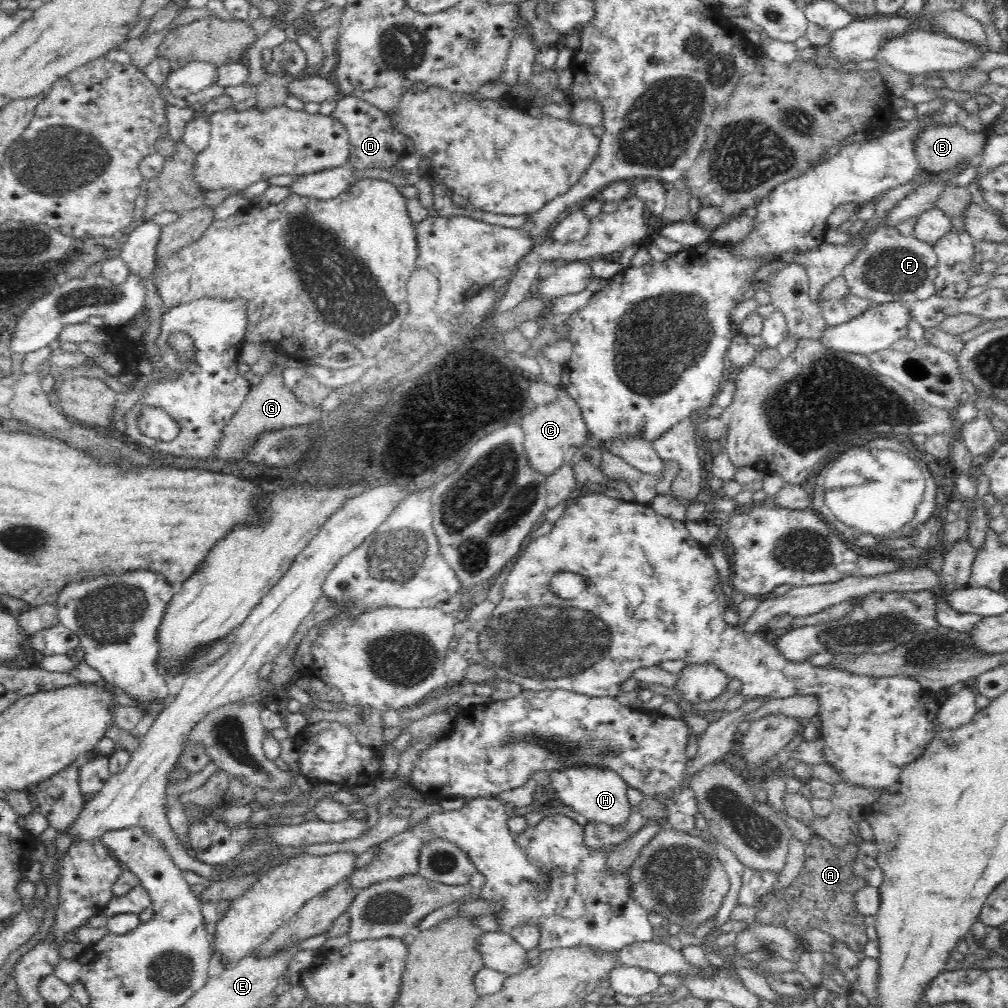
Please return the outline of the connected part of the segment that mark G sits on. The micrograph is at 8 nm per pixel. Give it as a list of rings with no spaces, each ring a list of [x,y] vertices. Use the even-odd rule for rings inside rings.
[[[270,369],[259,384],[251,387],[242,407],[234,414],[230,422],[223,426],[222,436],[213,452],[213,458],[216,460],[242,459],[246,448],[252,446],[258,440],[258,436],[264,434],[266,430],[282,430],[282,428],[313,423],[325,414],[328,412],[324,412],[321,406],[312,409],[310,405],[300,403],[292,389],[290,390],[284,385],[281,372],[273,372],[273,369]]]

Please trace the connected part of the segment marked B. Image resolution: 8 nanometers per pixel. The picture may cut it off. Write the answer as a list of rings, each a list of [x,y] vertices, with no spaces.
[[[959,122],[948,126],[926,126],[918,138],[914,140],[916,159],[920,167],[928,173],[944,173],[956,170],[962,162],[972,162],[982,154],[987,142],[985,130],[981,132],[968,132]]]

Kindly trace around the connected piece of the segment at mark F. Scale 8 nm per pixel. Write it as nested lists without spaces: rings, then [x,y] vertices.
[[[879,226],[867,236],[866,247],[844,270],[848,294],[868,298],[877,304],[901,302],[910,304],[936,295],[934,280],[938,276],[934,246],[914,235],[902,235],[896,226]]]

